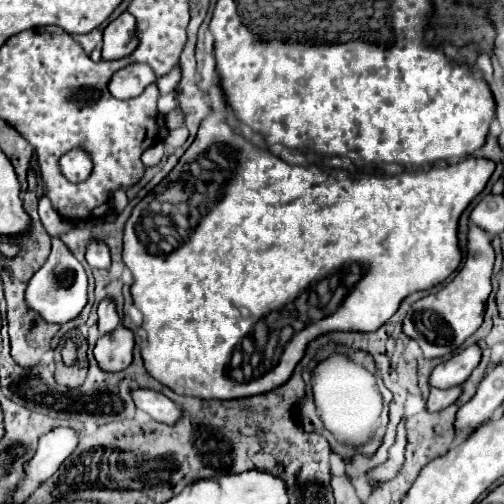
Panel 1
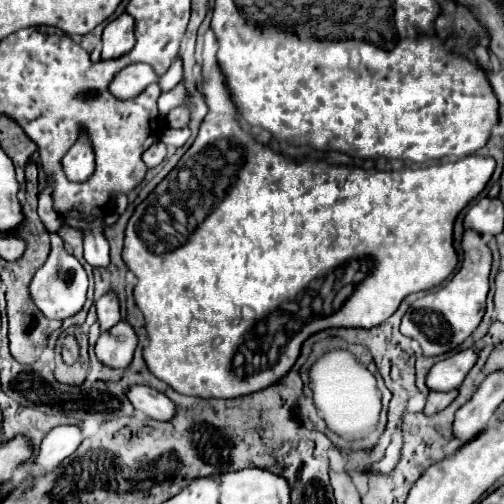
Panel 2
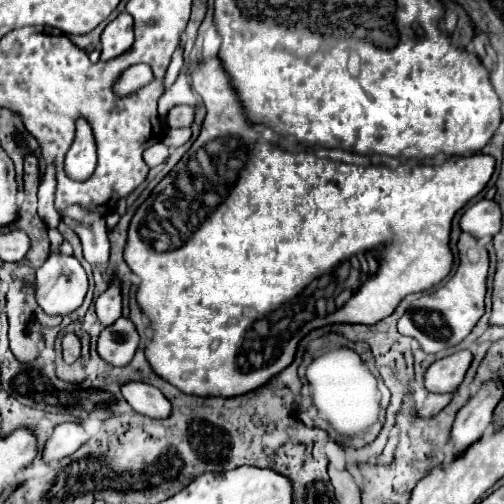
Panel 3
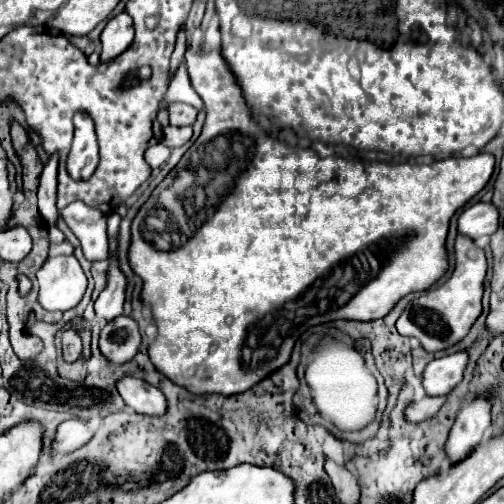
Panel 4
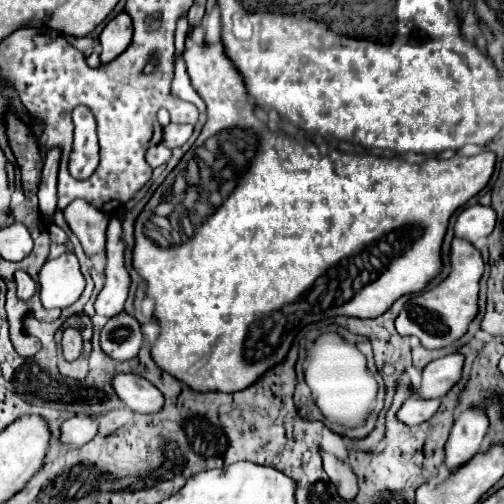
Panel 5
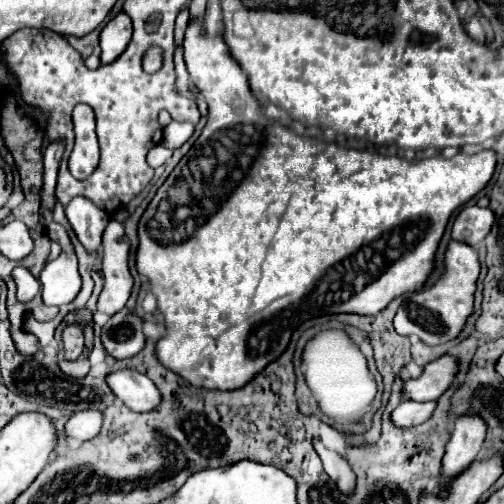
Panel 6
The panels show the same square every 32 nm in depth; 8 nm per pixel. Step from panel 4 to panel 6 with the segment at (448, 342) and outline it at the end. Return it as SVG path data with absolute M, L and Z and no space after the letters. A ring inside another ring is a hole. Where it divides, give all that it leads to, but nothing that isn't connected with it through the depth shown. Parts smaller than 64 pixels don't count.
M452 240L446 250L444 276L432 288L426 288L406 298L406 302L400 306L394 318L396 332L402 336L416 334L426 346L440 346L454 340L464 330L468 316L472 316L474 312L474 294L480 268L482 266L478 260L478 252L470 244L460 244Z

